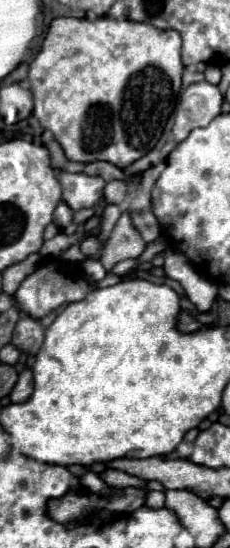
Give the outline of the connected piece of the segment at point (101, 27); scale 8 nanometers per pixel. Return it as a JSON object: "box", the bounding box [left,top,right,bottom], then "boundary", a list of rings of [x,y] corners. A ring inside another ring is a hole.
{"box":[28,17,184,169],"boundary":[[[58,17],[50,23],[42,49],[28,71],[30,91],[34,95],[34,115],[44,129],[52,131],[70,161],[108,161],[126,169],[158,143],[162,129],[176,107],[184,69],[181,47],[178,31],[160,31],[148,23],[134,23],[128,19],[116,21],[110,17],[98,17],[94,21]]]}

